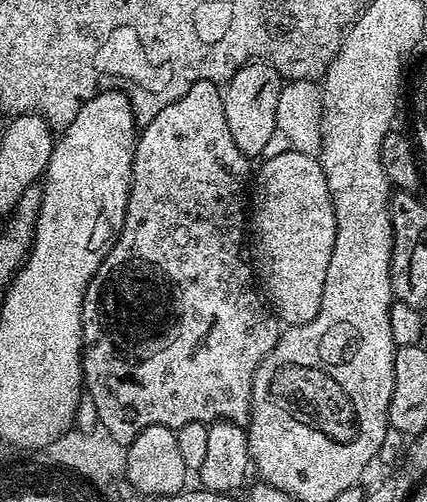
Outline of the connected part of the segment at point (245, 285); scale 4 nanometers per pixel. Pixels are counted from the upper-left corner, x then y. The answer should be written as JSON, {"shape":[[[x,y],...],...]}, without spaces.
{"shape":[[[201,81],[200,83],[192,83],[188,87],[188,91],[184,91],[184,95],[180,95],[180,99],[176,99],[172,103],[168,103],[168,107],[164,107],[164,111],[160,111],[156,115],[156,119],[152,119],[152,123],[141,126],[138,142],[134,148],[134,162],[132,163],[132,179],[130,180],[130,194],[128,195],[128,207],[124,215],[124,227],[118,232],[116,243],[112,247],[112,251],[102,262],[96,271],[96,275],[88,283],[86,294],[84,295],[84,303],[82,304],[82,379],[84,382],[85,392],[88,394],[89,404],[96,407],[98,412],[99,426],[104,430],[105,436],[118,440],[120,444],[129,446],[130,442],[136,439],[136,435],[140,435],[140,431],[144,431],[153,425],[160,427],[168,427],[177,431],[180,427],[184,427],[184,423],[196,423],[204,421],[213,423],[223,419],[236,423],[237,425],[246,427],[250,424],[250,396],[252,395],[252,379],[256,375],[256,371],[260,367],[262,360],[266,358],[272,351],[272,347],[276,347],[278,335],[280,332],[280,322],[272,312],[271,306],[264,300],[263,294],[260,292],[259,286],[256,284],[256,270],[248,260],[248,253],[242,250],[242,229],[248,225],[248,189],[246,193],[246,184],[252,181],[252,161],[251,158],[244,155],[244,151],[240,151],[240,147],[236,147],[236,139],[232,139],[232,131],[228,131],[228,119],[224,119],[224,99],[222,98],[222,89],[213,81]]]}

